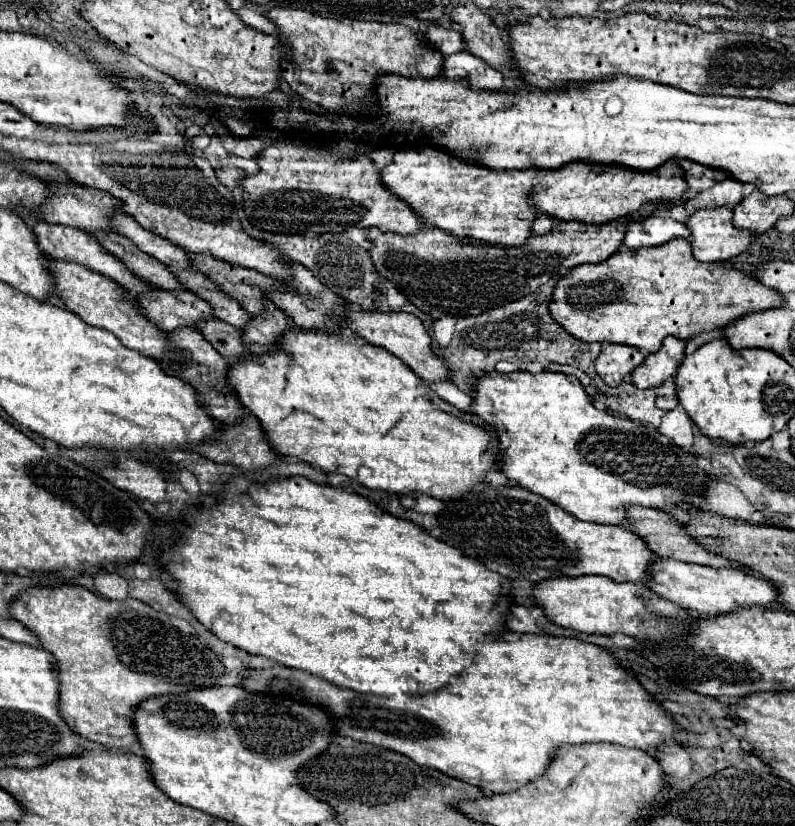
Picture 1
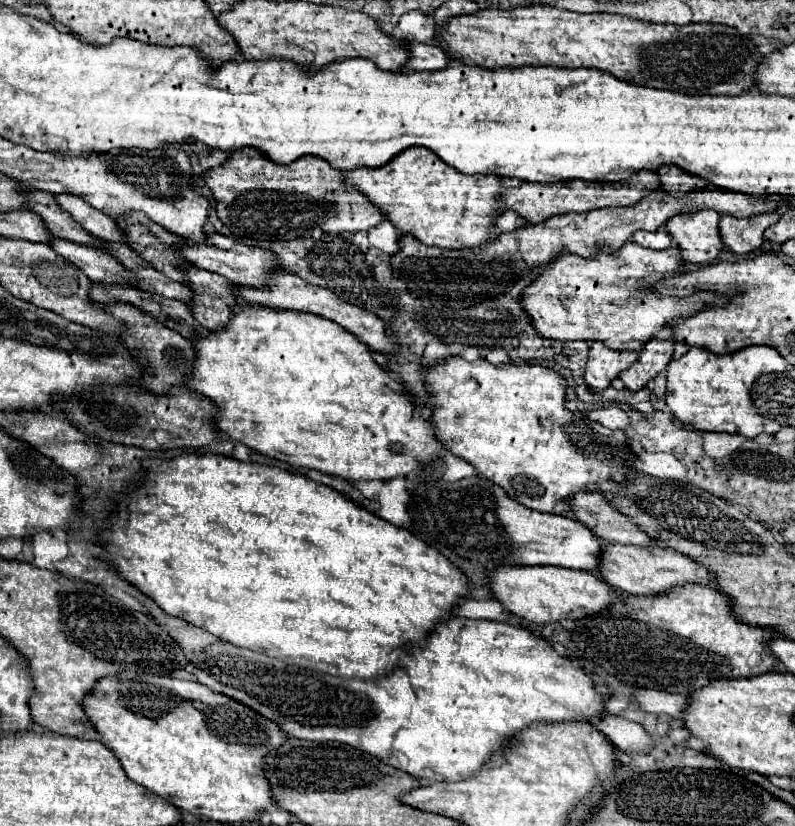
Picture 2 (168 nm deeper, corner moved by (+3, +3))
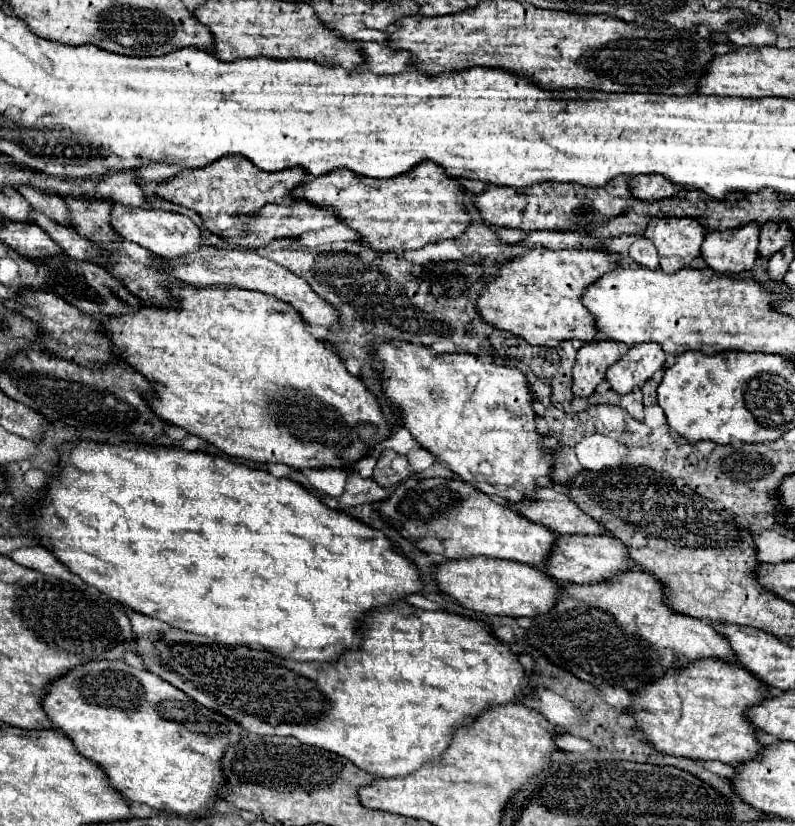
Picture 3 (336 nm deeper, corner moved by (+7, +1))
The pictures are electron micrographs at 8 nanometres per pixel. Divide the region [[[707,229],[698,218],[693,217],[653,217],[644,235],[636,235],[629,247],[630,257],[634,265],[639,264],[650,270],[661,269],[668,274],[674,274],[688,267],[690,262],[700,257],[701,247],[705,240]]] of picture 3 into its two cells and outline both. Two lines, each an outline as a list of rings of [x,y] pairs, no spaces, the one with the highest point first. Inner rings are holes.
[[[653,217],[644,231],[660,255],[659,269],[668,274],[700,257],[705,234],[707,229],[693,217]]]
[[[636,235],[629,247],[630,257],[634,265],[639,264],[650,270],[659,269],[660,255],[650,238],[645,235]]]

